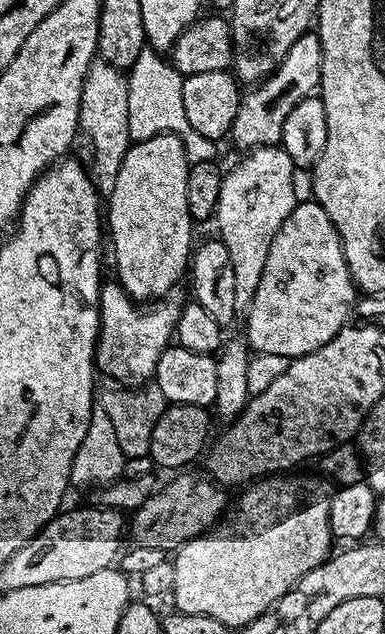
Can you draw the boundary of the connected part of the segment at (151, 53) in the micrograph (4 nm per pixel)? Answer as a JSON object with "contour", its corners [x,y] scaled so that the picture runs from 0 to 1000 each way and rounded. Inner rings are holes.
{"contour":[[[384,73],[366,79],[356,98],[327,115],[335,142],[335,218],[343,224],[384,221],[400,215],[457,215],[470,218],[481,230],[481,243],[496,259],[558,252],[561,222],[532,218],[532,211],[512,211],[501,199],[491,199],[491,186],[481,181],[481,159],[470,155],[475,118],[431,93],[423,95],[405,77]]]}

